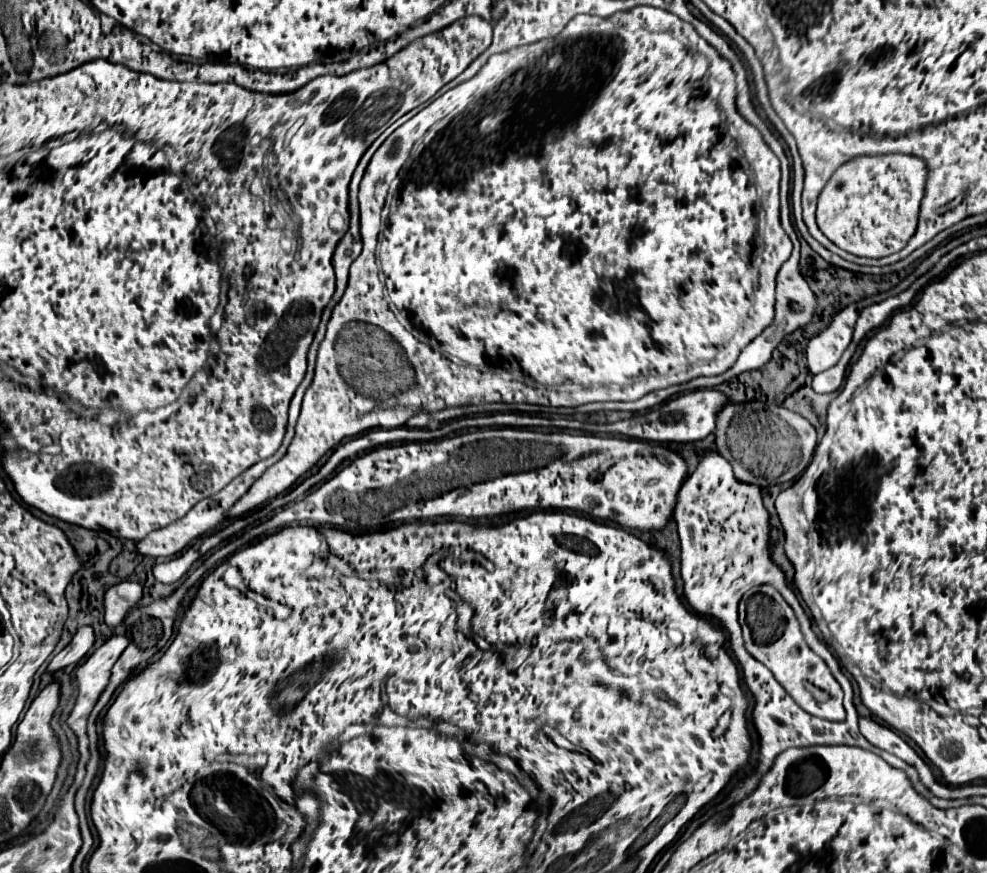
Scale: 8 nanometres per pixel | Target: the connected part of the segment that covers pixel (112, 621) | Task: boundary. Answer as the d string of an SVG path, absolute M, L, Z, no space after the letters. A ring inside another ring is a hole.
M121 581L113 587L109 587L105 591L105 601L103 601L103 605L105 605L105 623L111 629L117 627L123 621L125 613L139 603L141 595L143 595L141 585L133 583L133 581Z

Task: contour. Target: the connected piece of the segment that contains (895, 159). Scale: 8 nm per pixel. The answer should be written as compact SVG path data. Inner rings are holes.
M861 155L861 159L851 159L843 163L835 173L833 179L823 187L817 205L817 225L825 237L829 237L837 247L859 255L881 259L893 255L909 243L913 231L917 231L917 215L921 209L921 199L925 197L925 163L921 159L913 159L913 155Z

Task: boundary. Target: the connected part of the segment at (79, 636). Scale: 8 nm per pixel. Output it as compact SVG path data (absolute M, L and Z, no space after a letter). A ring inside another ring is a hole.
M81 627L75 633L75 637L71 639L71 643L51 659L51 663L47 665L47 673L55 673L59 669L65 669L67 665L79 663L87 655L87 651L93 647L93 641L95 641L93 629L91 627Z

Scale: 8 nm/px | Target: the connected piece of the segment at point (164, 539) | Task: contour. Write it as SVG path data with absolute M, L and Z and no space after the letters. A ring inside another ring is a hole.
M321 325L321 329L319 329L319 333L317 333L317 337L315 337L315 341L313 341L313 345L311 345L311 349L309 349L309 369L307 369L307 375L305 375L305 379L303 379L303 383L297 387L297 393L295 393L295 397L291 399L291 407L289 407L289 425L287 425L287 435L285 435L285 439L283 439L283 445L277 449L277 453L275 455L271 455L269 459L265 459L265 461L261 461L261 463L257 463L257 465L253 465L253 467L249 467L247 471L243 471L237 479L233 479L233 483L229 483L225 489L221 489L221 493L217 493L217 495L211 495L209 499L203 499L201 503L197 503L195 507L193 507L193 511L189 511L189 515L185 515L185 519L177 519L177 523L171 523L169 527L163 527L161 531L153 531L153 533L149 533L145 539L141 539L141 541L137 541L137 545L135 545L135 549L137 549L137 553L139 555L147 555L147 557L173 557L173 555L177 555L189 541L193 541L193 539L197 539L199 535L203 535L203 533L207 533L207 531L211 531L217 523L221 523L223 519L225 519L225 511L253 485L253 481L265 471L265 469L269 469L273 463L277 463L283 455L285 455L285 451L287 451L287 447L289 447L289 443L291 443L291 439L293 439L293 435L295 435L295 423L297 423L297 417L299 417L299 409L301 409L301 399L303 399L303 393L307 391L307 387L311 385L311 379L313 379L313 367L315 367L315 359L317 359L317 349L319 349L319 343L321 343L321 339L323 339L323 325Z

